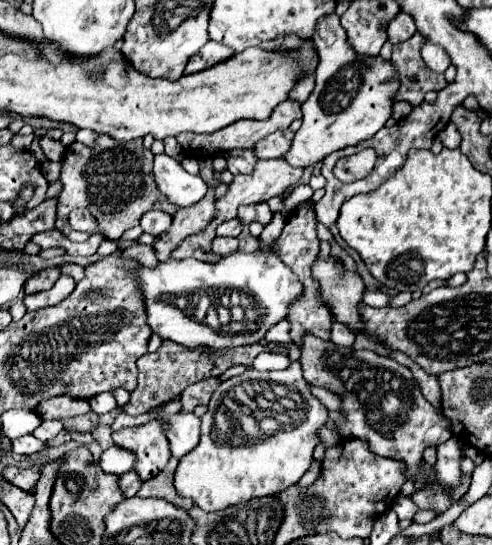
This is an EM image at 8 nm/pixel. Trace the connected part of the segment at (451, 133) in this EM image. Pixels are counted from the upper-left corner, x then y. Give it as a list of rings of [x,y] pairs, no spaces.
[[[447,124],[447,128],[443,132],[439,132],[439,138],[443,142],[443,146],[447,148],[459,148],[459,142],[461,142],[461,136],[453,124]]]

